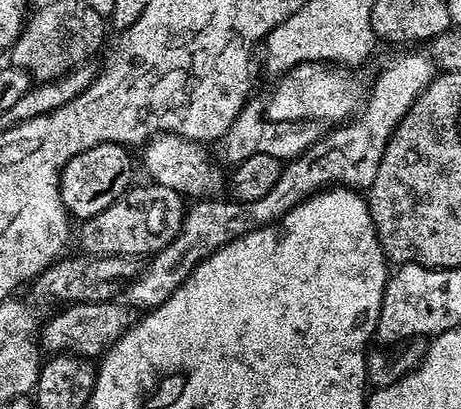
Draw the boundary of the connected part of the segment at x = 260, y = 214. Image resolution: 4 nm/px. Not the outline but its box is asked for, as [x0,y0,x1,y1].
[125,50,437,310]

